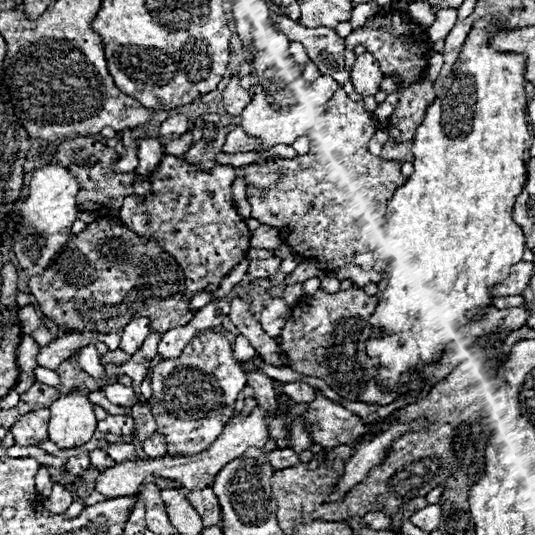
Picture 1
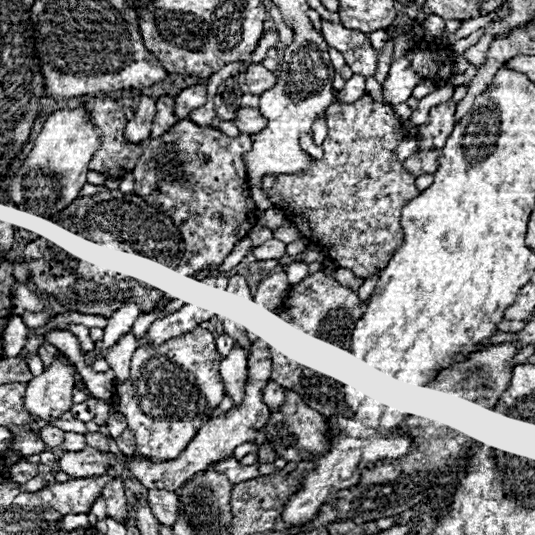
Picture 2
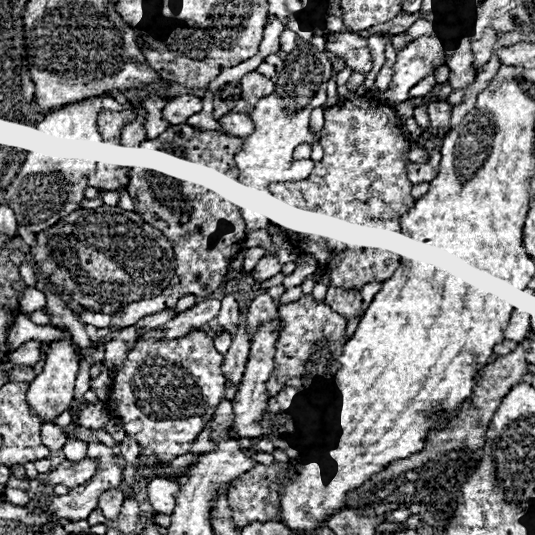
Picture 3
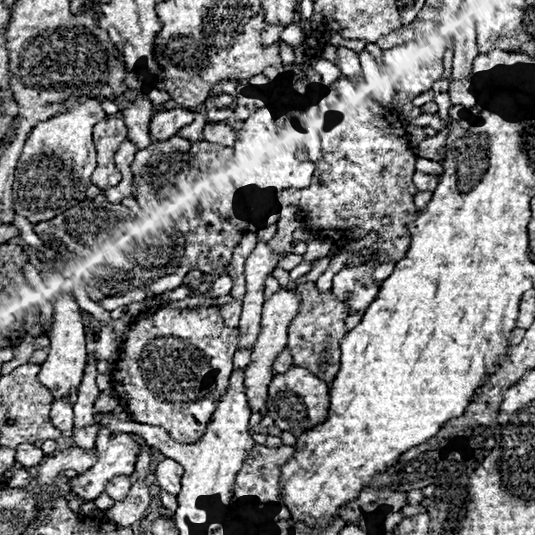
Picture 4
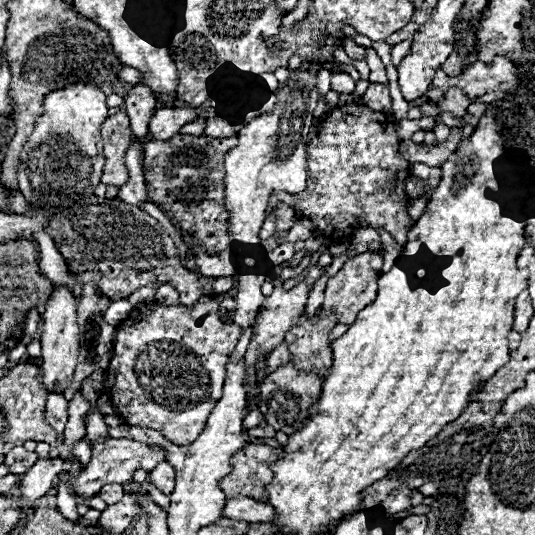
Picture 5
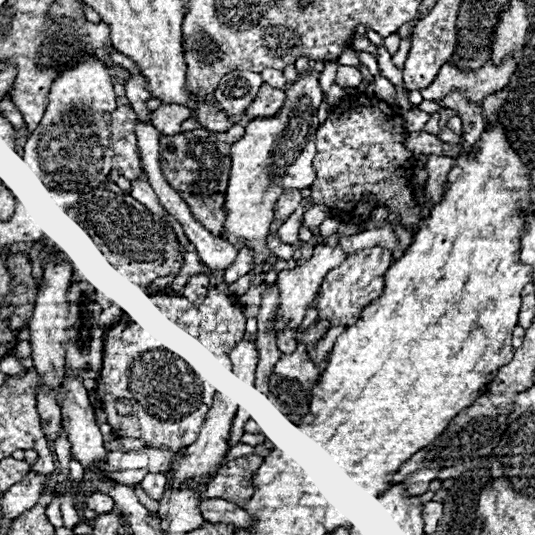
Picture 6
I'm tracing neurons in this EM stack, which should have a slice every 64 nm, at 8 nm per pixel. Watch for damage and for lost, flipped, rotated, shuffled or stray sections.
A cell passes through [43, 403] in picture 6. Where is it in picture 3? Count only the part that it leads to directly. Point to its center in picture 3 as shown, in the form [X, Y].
[52, 435]

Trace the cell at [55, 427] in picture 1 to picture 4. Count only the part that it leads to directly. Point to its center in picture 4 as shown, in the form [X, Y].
[61, 374]

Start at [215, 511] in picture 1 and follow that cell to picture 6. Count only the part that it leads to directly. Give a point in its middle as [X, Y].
[154, 484]

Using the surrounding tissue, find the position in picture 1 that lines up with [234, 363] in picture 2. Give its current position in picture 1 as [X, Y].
[253, 358]

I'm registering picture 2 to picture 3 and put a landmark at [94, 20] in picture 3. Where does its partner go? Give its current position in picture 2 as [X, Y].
[98, 14]

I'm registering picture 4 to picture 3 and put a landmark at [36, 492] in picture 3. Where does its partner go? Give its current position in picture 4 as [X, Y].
[45, 474]

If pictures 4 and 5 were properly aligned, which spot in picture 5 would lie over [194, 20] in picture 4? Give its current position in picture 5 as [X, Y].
[199, 17]

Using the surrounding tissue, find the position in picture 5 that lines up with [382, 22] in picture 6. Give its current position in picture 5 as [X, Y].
[375, 28]

